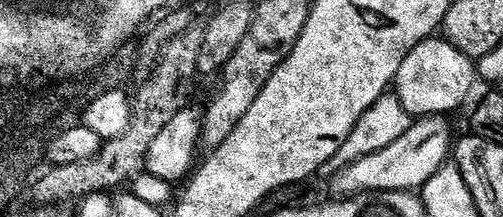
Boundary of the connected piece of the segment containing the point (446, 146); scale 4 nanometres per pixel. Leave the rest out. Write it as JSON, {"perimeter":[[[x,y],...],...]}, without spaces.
{"perimeter":[[[423,115],[415,119],[392,144],[381,145],[378,152],[371,151],[363,155],[360,161],[370,162],[370,166],[378,166],[378,170],[387,169],[386,174],[390,174],[390,182],[382,182],[382,186],[358,186],[358,189],[362,194],[420,190],[420,187],[437,174],[446,158],[451,157],[454,135],[450,132],[449,122],[445,115]]]}

